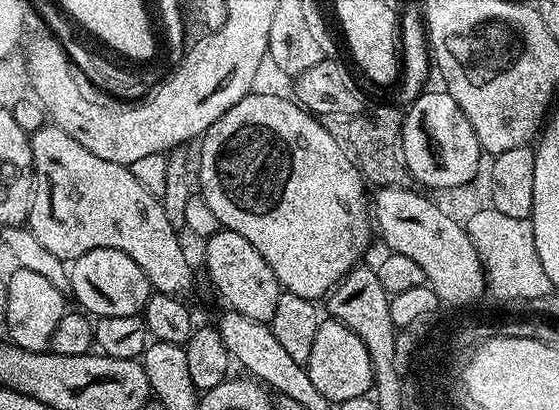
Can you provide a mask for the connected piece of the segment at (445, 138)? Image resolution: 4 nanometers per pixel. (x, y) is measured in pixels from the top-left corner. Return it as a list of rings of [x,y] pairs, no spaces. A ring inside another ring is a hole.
[[[441,88],[426,89],[404,111],[402,156],[408,177],[413,177],[418,187],[430,186],[433,192],[470,185],[483,166],[483,151],[471,120],[467,120],[463,108]]]

